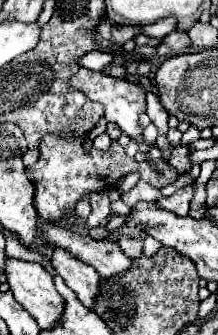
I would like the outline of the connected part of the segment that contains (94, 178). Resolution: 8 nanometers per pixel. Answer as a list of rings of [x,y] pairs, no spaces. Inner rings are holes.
[[[47,134],[43,136],[43,142],[39,142],[39,160],[27,168],[27,178],[35,186],[33,204],[39,218],[49,222],[63,220],[73,212],[75,204],[81,198],[91,198],[93,192],[101,192],[105,188],[111,190],[115,188],[117,182],[121,182],[133,172],[139,172],[141,180],[149,182],[155,188],[173,184],[181,176],[165,158],[159,158],[155,162],[137,162],[135,158],[129,158],[125,154],[125,148],[117,140],[111,140],[111,146],[107,152],[95,146],[87,150],[85,148],[87,140],[89,140],[87,134],[83,136],[71,134],[67,138],[61,134]],[[155,166],[159,166],[159,170],[155,170]]]

